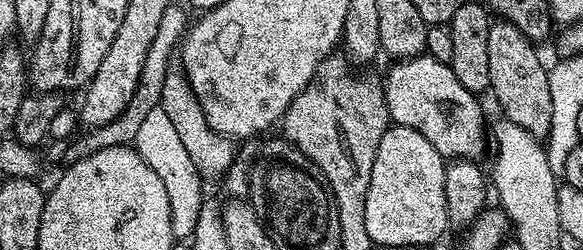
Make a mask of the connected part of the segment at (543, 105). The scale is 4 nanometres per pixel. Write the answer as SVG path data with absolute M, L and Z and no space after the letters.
M502 18L489 26L489 78L490 91L499 99L502 115L521 130L538 138L546 138L552 121L552 95L548 65L535 53L536 45L517 26Z

